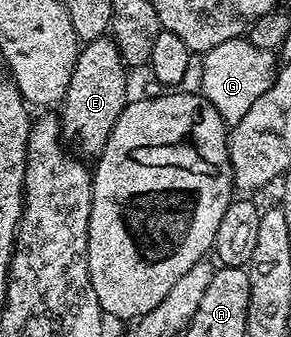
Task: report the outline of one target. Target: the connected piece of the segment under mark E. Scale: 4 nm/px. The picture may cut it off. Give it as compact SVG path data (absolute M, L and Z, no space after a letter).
M94 39L80 46L73 73L69 77L69 89L61 100L61 138L76 156L91 161L105 149L117 117L121 117L123 108L129 102L127 74L129 68L114 39Z

